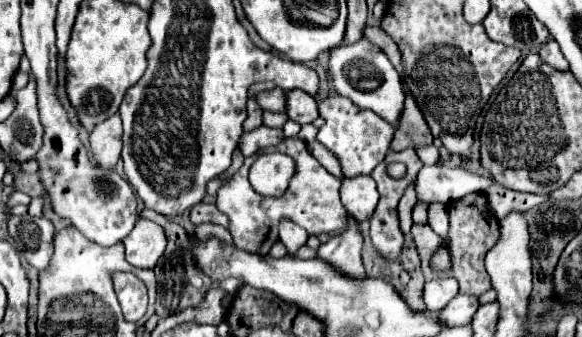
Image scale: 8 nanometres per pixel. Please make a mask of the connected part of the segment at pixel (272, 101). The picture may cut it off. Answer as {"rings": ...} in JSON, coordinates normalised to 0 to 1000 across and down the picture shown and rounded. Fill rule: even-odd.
{"rings":[[[474,258],[474,264],[467,264],[467,270],[443,276],[443,306],[447,306],[447,318],[457,323],[457,329],[488,335],[488,329],[491,329],[491,270]]]}

